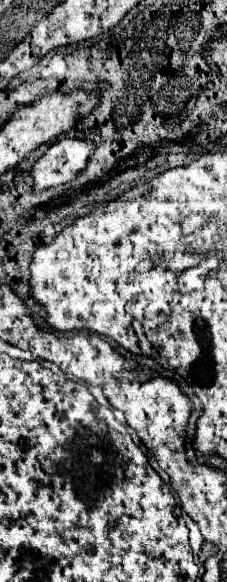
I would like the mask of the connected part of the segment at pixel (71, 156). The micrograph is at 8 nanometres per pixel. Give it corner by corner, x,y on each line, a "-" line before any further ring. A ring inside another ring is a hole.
65,137
55,141
31,167
33,191
43,191
73,181
87,167
93,151
95,145
85,139

